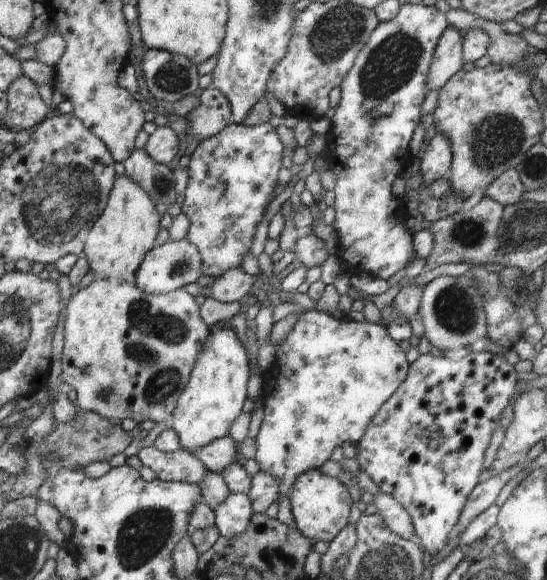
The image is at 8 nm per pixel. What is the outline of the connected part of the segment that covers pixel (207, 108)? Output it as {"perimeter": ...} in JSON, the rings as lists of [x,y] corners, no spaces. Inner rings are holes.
{"perimeter":[[[210,86],[199,97],[200,107],[186,118],[192,122],[192,136],[198,136],[201,141],[214,136],[234,122],[230,103],[220,89]]]}

